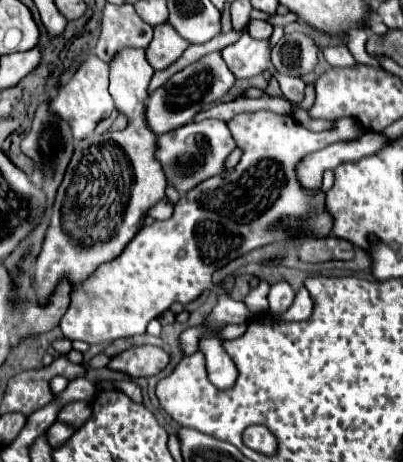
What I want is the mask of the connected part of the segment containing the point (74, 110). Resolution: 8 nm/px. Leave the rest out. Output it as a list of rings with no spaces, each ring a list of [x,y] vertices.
[[[93,54],[93,56],[89,56],[89,58],[79,66],[79,70],[73,74],[73,78],[71,78],[67,84],[63,84],[63,86],[59,88],[59,92],[57,92],[57,96],[51,100],[51,112],[59,114],[59,116],[71,126],[73,136],[75,136],[77,140],[87,138],[87,136],[95,130],[95,126],[97,126],[103,118],[107,118],[107,116],[113,112],[113,108],[115,108],[115,106],[113,106],[113,98],[111,98],[111,94],[109,94],[109,90],[107,90],[107,86],[109,86],[107,76],[109,76],[107,64]]]

